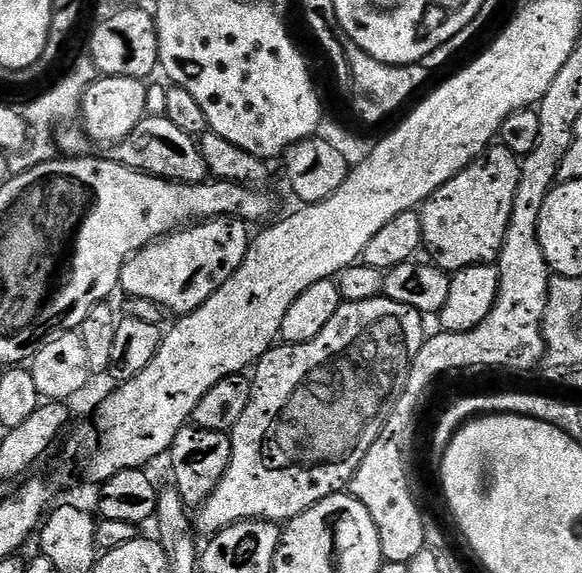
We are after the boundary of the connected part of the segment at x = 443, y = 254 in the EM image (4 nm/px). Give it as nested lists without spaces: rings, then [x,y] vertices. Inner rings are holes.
[[[494,144],[422,203],[422,240],[434,257],[433,265],[447,272],[457,272],[469,266],[497,263],[508,232],[521,171],[519,155],[513,154],[507,146]]]

